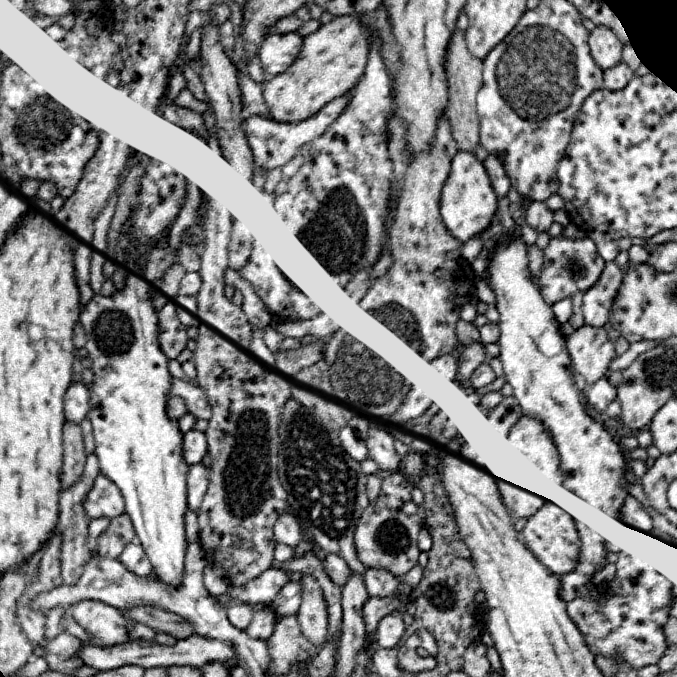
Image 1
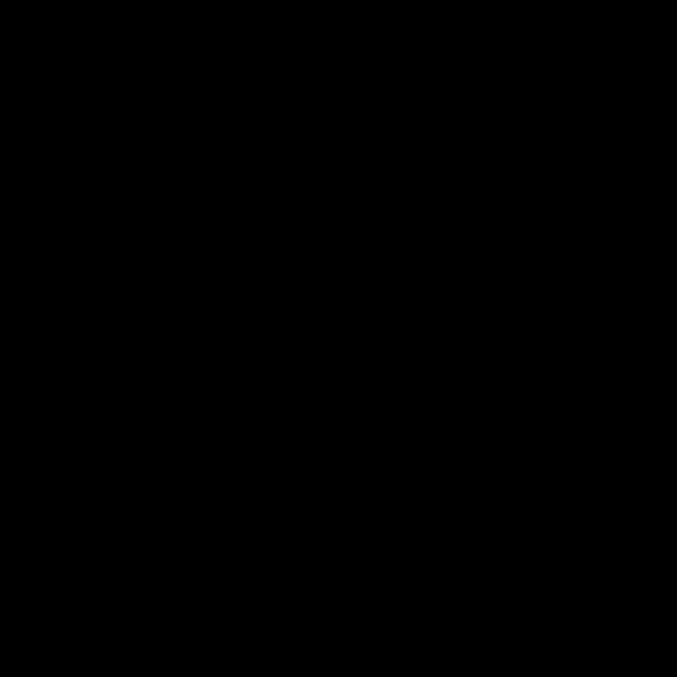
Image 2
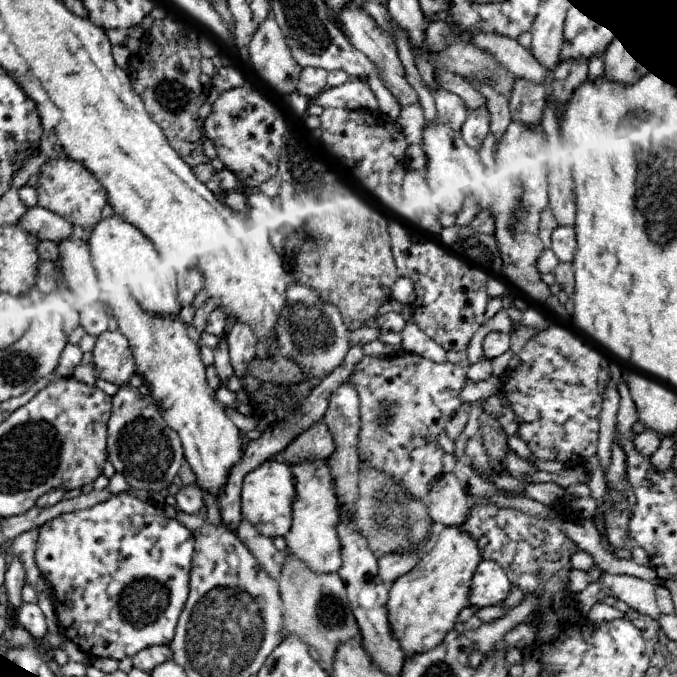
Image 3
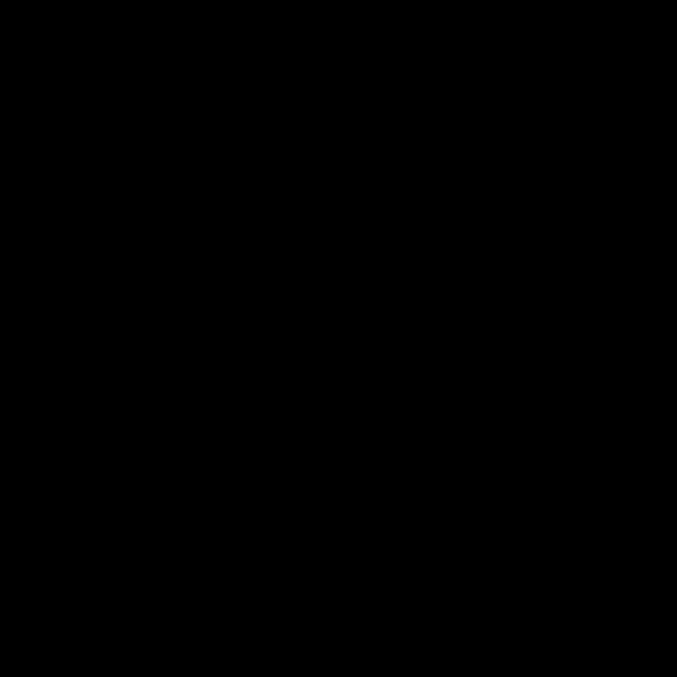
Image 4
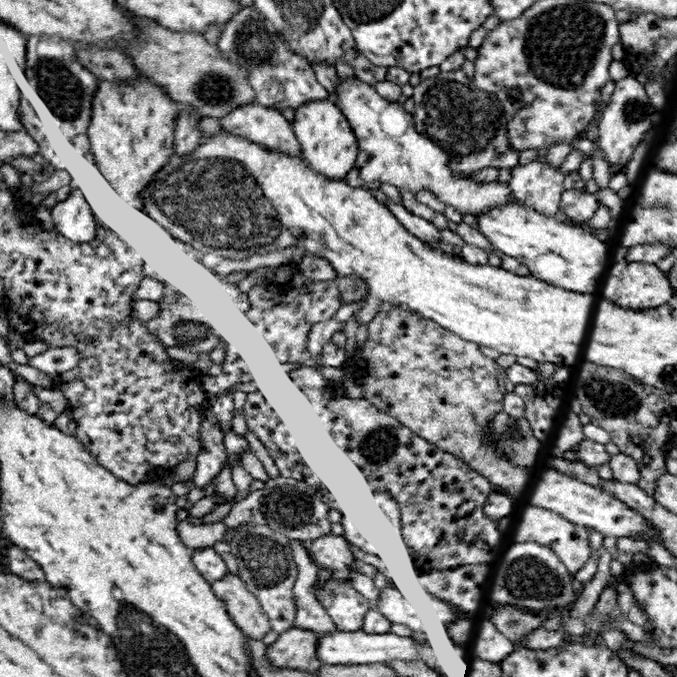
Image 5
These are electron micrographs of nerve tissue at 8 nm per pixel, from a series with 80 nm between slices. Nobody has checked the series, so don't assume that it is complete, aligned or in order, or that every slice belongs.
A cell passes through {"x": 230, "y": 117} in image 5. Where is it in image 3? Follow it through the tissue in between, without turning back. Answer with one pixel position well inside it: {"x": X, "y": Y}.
{"x": 311, "y": 537}

